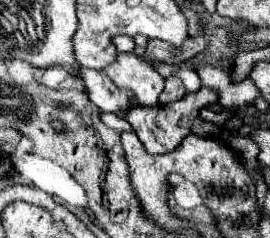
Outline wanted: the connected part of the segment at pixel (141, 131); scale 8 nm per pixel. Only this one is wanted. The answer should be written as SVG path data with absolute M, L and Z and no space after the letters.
M202 87L200 91L196 93L188 93L184 95L180 101L174 101L174 103L168 103L168 105L156 105L156 107L140 107L140 109L130 109L124 113L126 121L130 121L130 125L134 127L136 135L142 139L142 143L146 145L144 149L150 153L150 155L162 155L162 153L170 153L174 151L180 141L190 135L190 133L198 133L198 135L210 135L210 137L218 137L218 127L212 125L212 123L206 123L200 119L200 109L210 105L210 103L216 103L218 101L218 95L216 91L212 89L206 89Z

